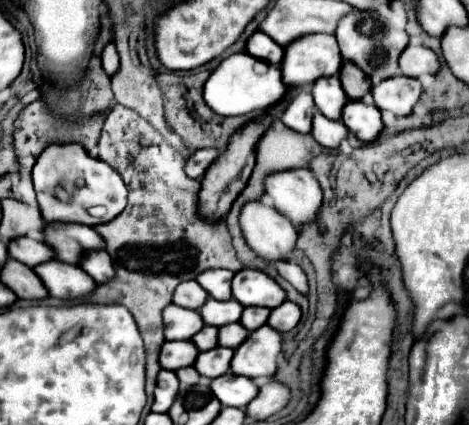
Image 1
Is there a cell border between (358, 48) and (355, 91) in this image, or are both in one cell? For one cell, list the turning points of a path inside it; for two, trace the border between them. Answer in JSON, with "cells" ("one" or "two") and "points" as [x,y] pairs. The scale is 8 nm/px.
{"cells":"two","points":[[344,62],[351,62],[353,63],[353,65],[358,65],[359,69],[362,69],[371,78],[372,81]]}

